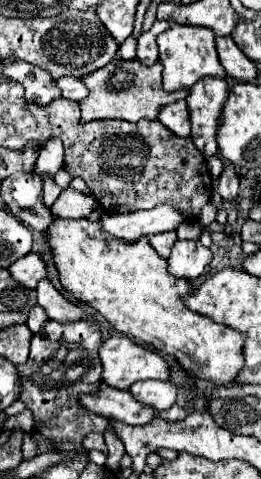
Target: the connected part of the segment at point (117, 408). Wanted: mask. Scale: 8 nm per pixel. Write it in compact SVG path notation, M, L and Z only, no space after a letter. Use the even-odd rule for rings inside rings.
M100 385L96 395L84 395L80 397L80 403L96 413L96 415L104 415L104 417L114 417L118 421L124 421L128 425L146 425L148 421L152 421L152 417L156 417L156 409L152 407L144 407L140 405L130 391L120 391L120 389L112 389L108 385Z

